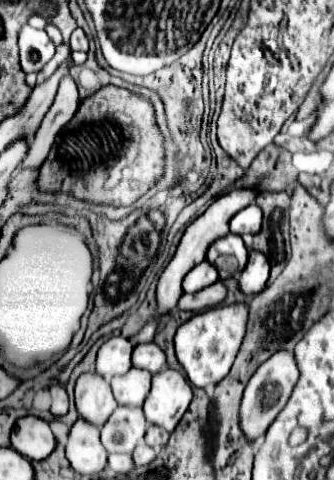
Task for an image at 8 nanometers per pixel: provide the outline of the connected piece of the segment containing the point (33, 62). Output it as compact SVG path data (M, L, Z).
M25 25L19 33L19 49L23 73L39 73L55 55L55 45L49 35L43 29L33 29L29 25Z

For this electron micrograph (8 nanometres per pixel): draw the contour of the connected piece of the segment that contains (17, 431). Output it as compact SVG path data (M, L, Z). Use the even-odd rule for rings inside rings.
M27 415L15 423L11 431L11 447L31 461L41 461L55 449L55 435L47 421Z

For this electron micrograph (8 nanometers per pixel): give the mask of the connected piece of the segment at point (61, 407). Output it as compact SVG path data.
M53 385L51 389L51 413L53 415L65 415L69 409L69 399L67 399L67 391L61 385Z

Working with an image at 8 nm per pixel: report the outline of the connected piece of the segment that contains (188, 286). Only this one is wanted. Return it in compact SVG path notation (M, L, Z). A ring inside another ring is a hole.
M205 259L203 263L199 263L199 267L193 267L187 273L187 279L183 279L183 291L185 293L195 293L201 291L203 287L209 287L211 283L215 283L219 279L217 269Z

